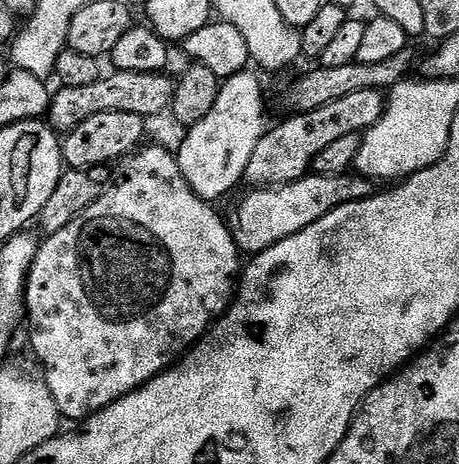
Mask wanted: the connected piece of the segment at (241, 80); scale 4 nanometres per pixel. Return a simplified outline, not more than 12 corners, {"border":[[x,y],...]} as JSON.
{"border":[[246,69],[177,150],[183,179],[216,201],[242,184],[265,130]]}

